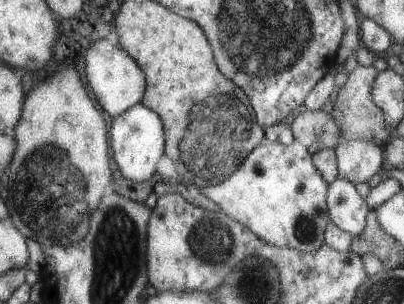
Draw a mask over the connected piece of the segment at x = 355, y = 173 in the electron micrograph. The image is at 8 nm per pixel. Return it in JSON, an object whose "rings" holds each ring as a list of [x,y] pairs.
{"rings":[[[349,140],[339,143],[334,149],[337,155],[338,172],[336,177],[343,178],[356,185],[365,183],[371,175],[381,169],[384,149],[371,143],[371,140]]]}

